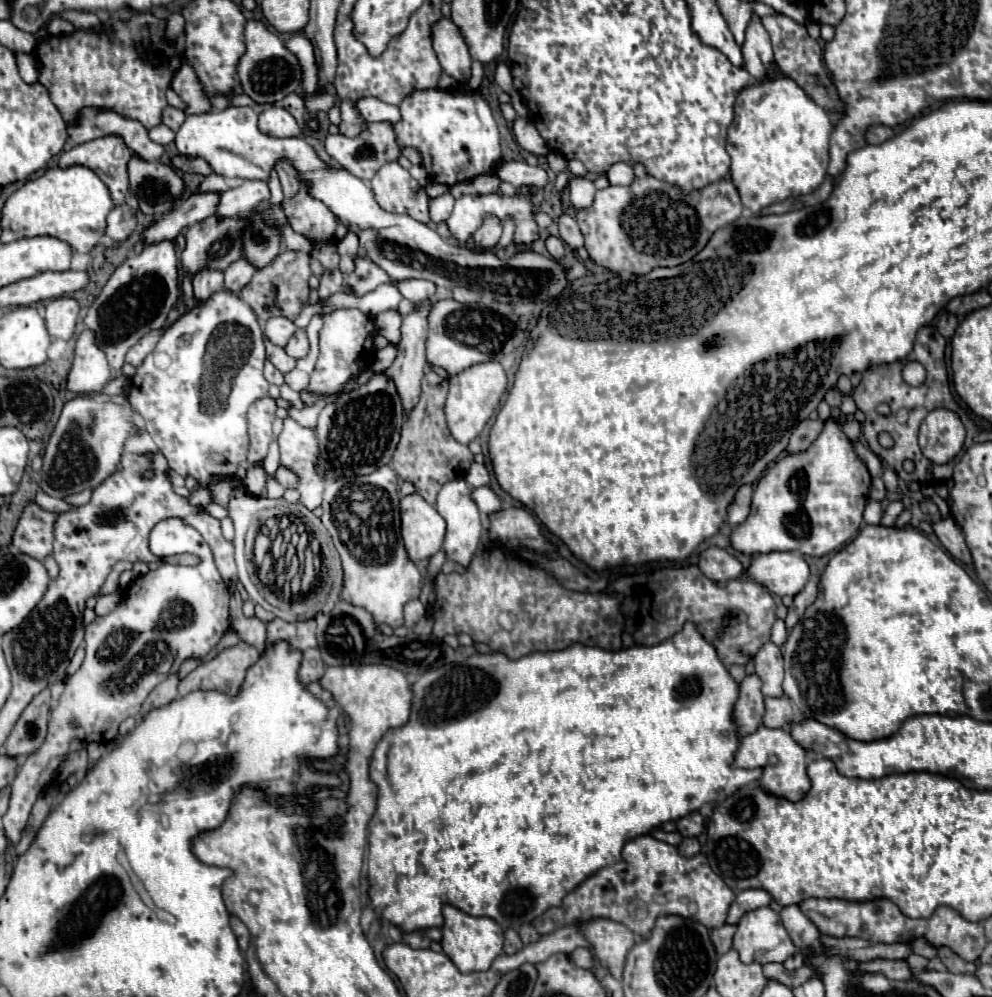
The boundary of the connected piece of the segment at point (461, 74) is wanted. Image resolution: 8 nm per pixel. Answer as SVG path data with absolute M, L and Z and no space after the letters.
M440 19L434 25L434 49L444 73L460 83L468 83L472 75L472 59L468 53L468 45L464 43L464 37L450 19Z

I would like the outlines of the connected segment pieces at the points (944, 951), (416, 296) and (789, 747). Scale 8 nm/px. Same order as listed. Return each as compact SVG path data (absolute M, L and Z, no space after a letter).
M938 947L938 957L940 957L940 961L948 967L948 971L952 971L952 973L966 973L966 975L972 975L974 969L976 969L974 963L962 959L962 957L956 955L950 947Z
M402 281L402 285L398 285L398 289L412 303L422 303L422 301L434 297L434 293L436 293L436 285L432 281Z
M760 725L754 733L744 735L740 739L740 749L736 753L734 767L744 769L762 767L764 769L764 775L760 779L762 787L772 795L786 797L788 801L800 801L810 791L810 777L806 773L806 749L800 747L786 729L770 729Z

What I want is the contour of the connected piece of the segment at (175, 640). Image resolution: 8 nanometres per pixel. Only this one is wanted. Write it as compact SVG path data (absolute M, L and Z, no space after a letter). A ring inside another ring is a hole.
M168 517L150 531L149 548L157 557L192 553L200 563L194 567L162 565L138 577L114 611L86 625L86 657L80 669L70 675L62 697L50 711L44 743L24 761L12 783L10 809L2 817L12 843L18 843L34 801L68 753L72 739L82 739L84 743L112 741L120 723L140 711L158 683L176 673L186 659L206 657L228 631L228 587L202 535L182 519ZM74 721L80 727L72 727Z

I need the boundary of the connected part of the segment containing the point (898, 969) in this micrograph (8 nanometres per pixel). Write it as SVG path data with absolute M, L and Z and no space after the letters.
M876 959L868 963L860 963L862 971L870 973L882 973L888 979L910 979L914 977L914 971L910 969L908 961L886 961L886 959Z

